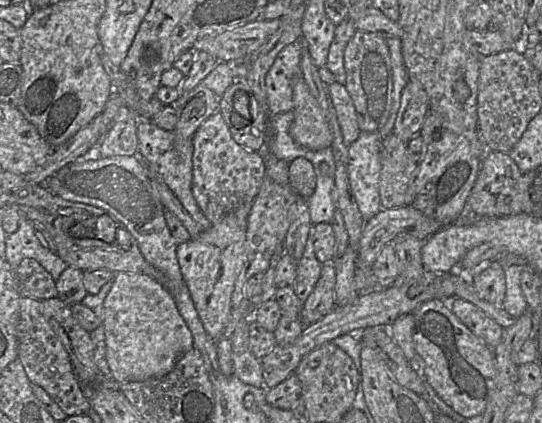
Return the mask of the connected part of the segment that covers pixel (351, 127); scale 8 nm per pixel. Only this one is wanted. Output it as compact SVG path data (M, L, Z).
M335 81L328 85L328 92L337 114L343 141L350 146L360 135L356 109L345 85Z

